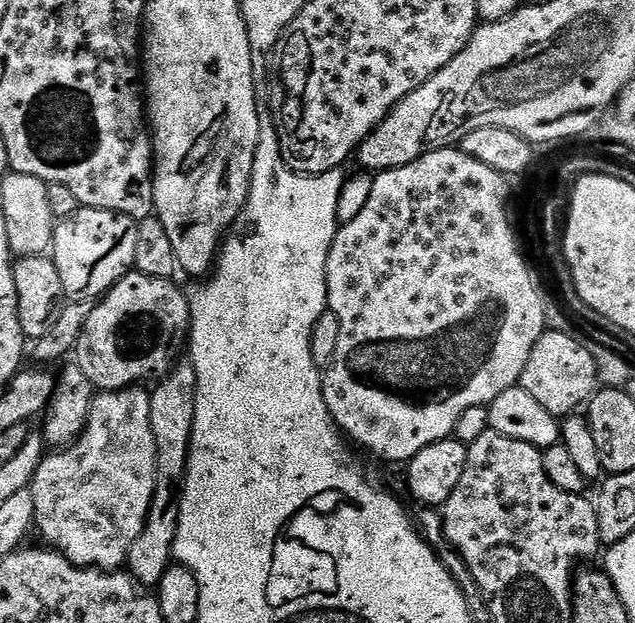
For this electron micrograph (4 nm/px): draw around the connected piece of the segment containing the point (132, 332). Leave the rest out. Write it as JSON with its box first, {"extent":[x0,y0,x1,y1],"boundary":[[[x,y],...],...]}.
{"extent":[73,270,190,392],"boundary":[[[131,270],[110,287],[109,292],[94,304],[92,314],[85,316],[84,330],[80,330],[73,355],[80,370],[94,384],[98,392],[118,392],[121,388],[145,385],[145,380],[157,382],[179,363],[190,335],[190,302],[185,291],[174,285],[173,279],[152,278]]]}

